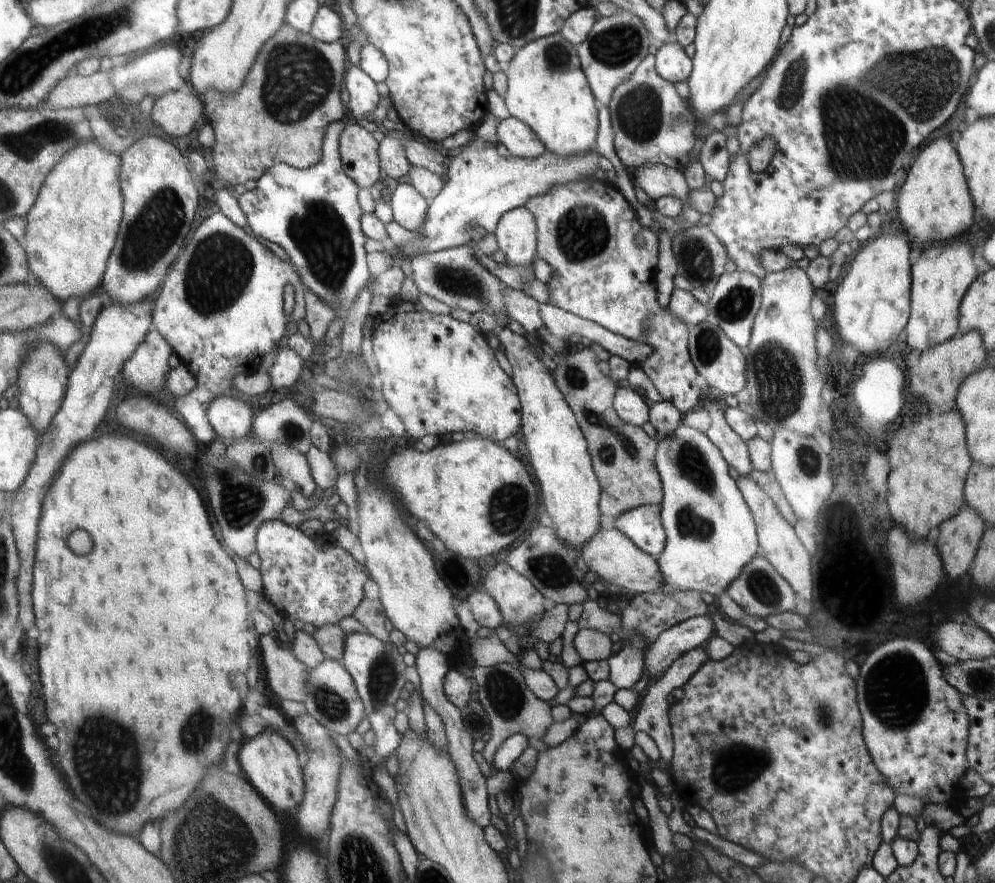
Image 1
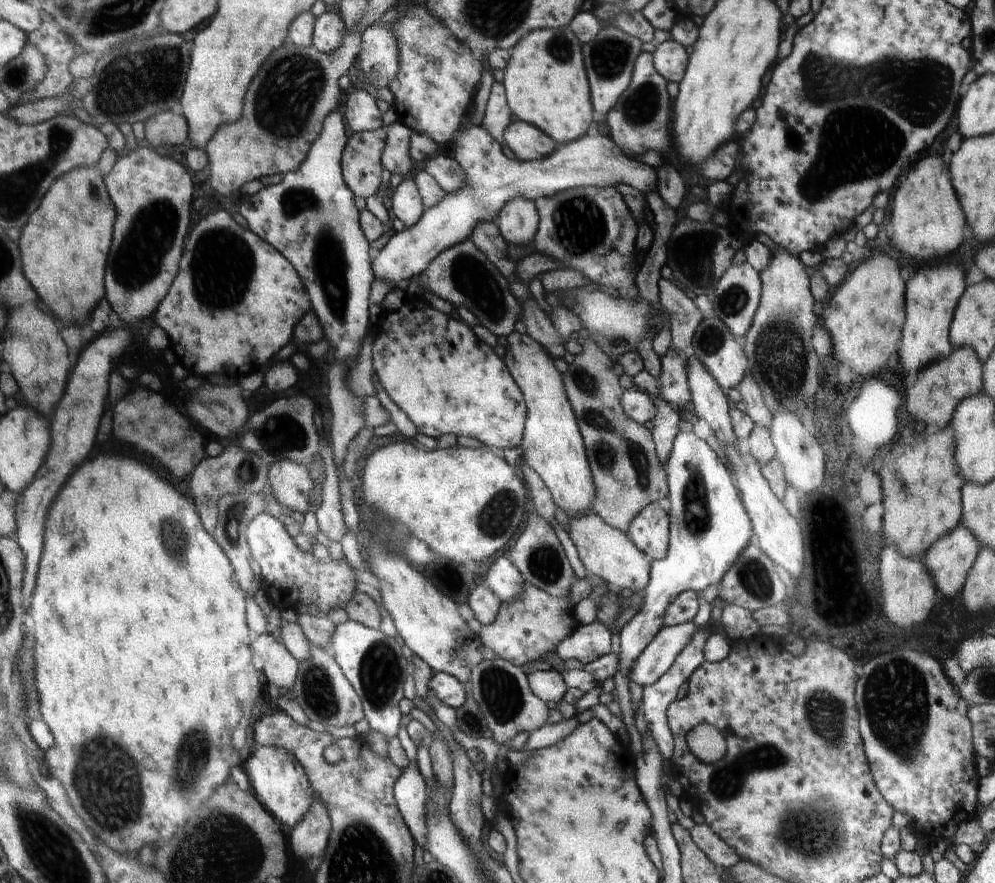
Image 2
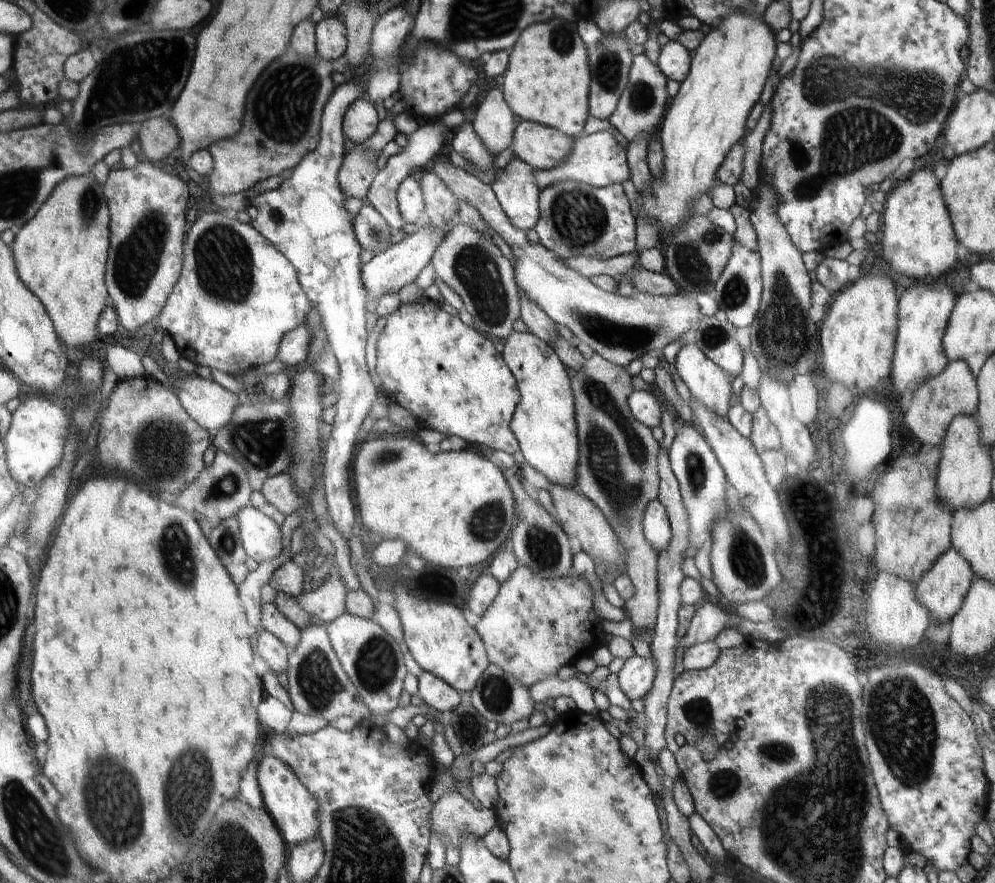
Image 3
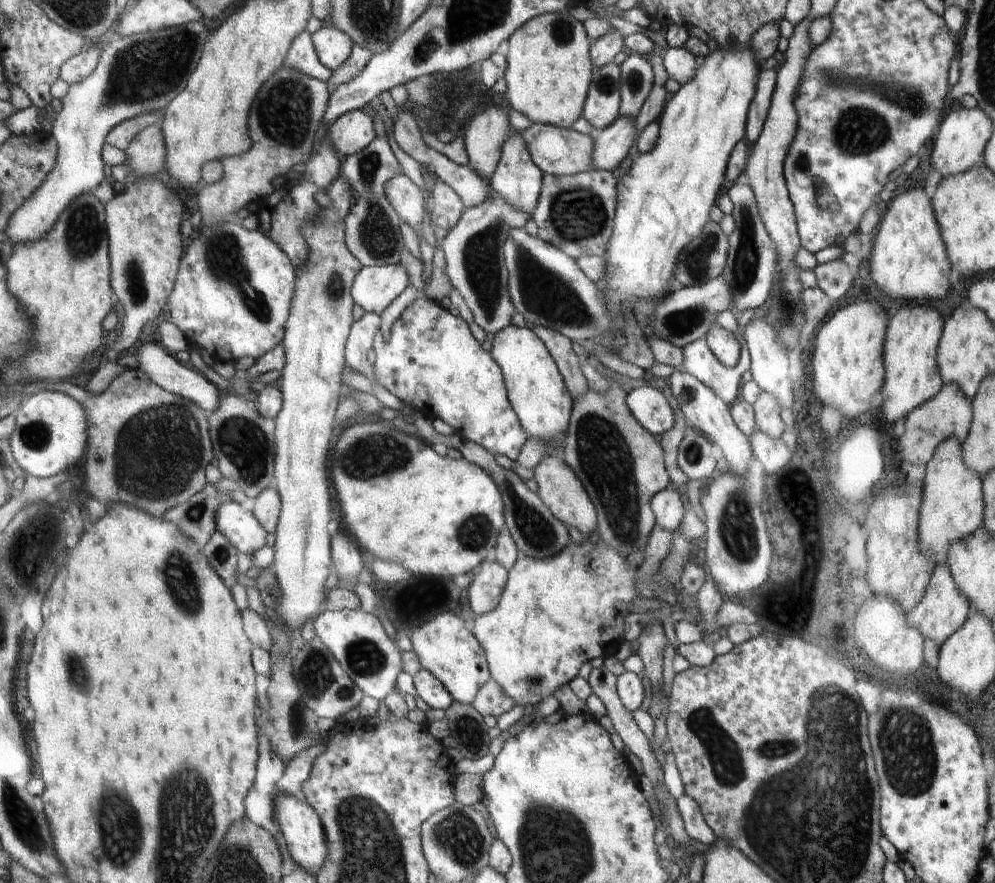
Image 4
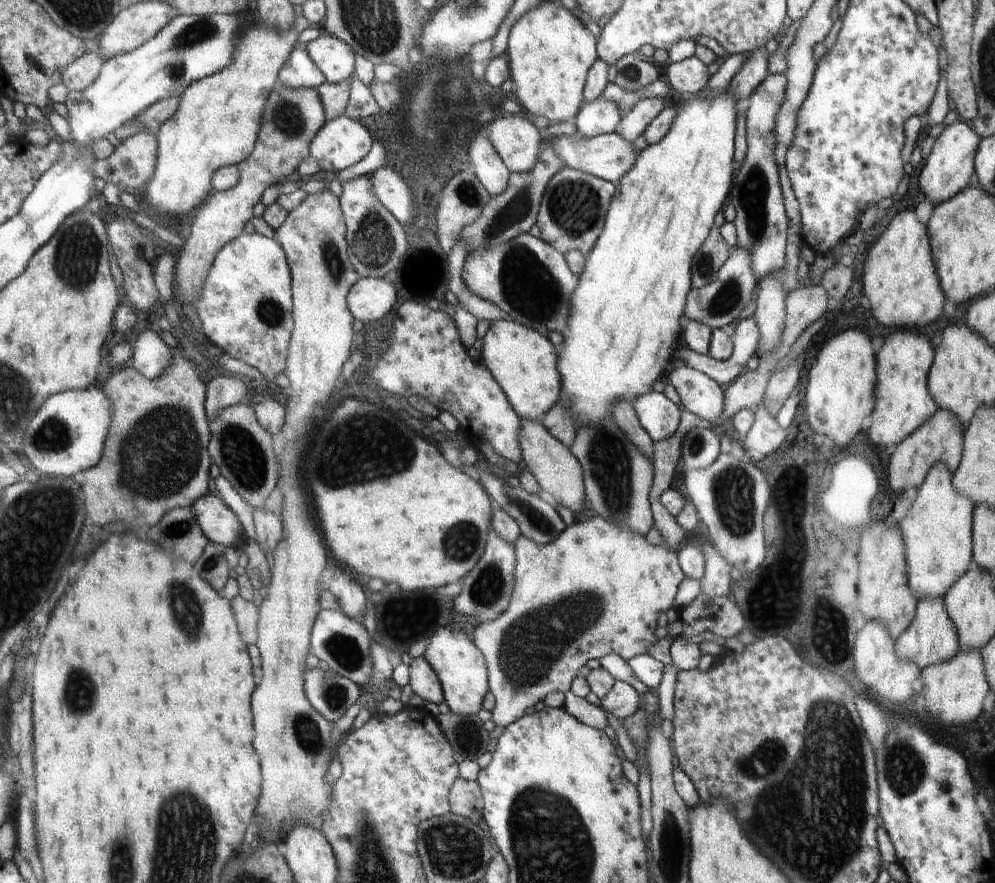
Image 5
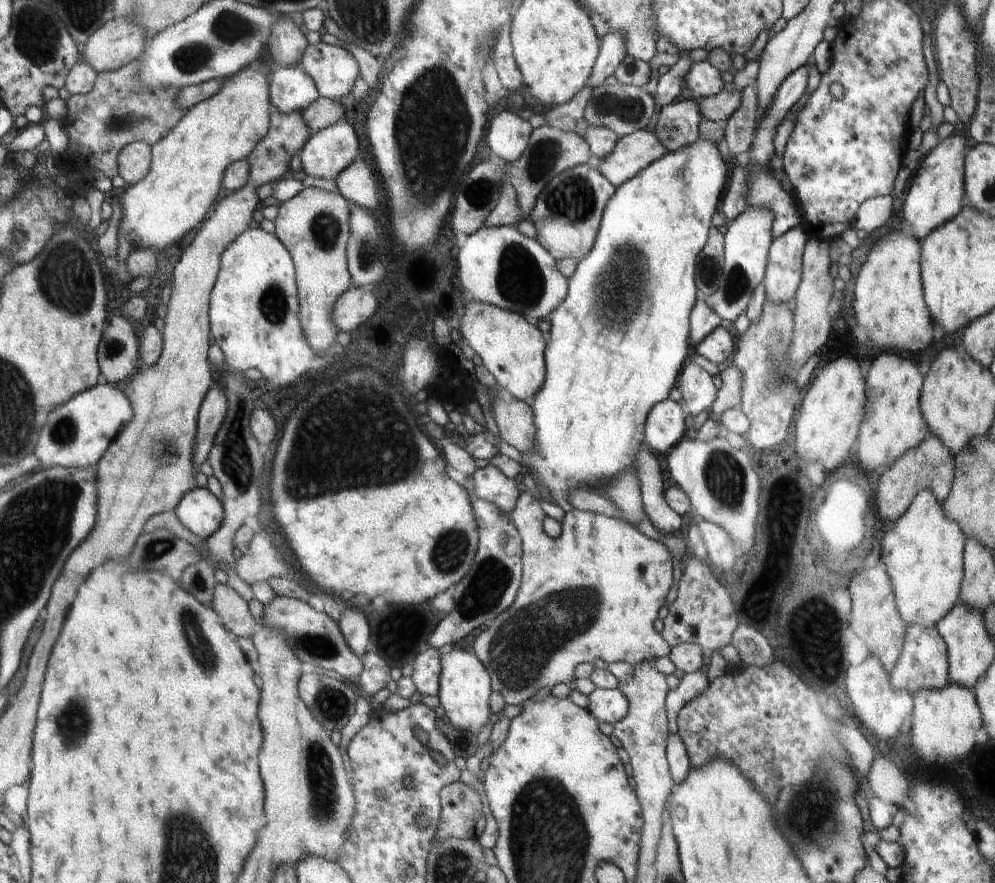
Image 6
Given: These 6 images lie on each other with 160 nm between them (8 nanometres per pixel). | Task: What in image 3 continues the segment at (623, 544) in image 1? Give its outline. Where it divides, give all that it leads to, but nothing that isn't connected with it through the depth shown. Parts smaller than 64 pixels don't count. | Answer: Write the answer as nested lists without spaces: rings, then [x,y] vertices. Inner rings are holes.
[[[550,483],[549,494],[554,505],[555,518],[560,526],[564,529],[570,542],[572,542],[577,550],[583,550],[589,554],[594,563],[602,562],[606,567],[606,571],[615,566],[622,566],[625,564],[625,550],[621,539],[614,534],[614,529],[609,523],[605,515],[598,506],[592,502],[586,495],[574,487],[562,486],[558,483]]]

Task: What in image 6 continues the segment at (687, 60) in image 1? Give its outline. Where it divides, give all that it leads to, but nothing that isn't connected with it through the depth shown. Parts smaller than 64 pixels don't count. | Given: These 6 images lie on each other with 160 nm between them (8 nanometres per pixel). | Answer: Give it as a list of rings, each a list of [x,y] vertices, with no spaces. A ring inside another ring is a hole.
[[[707,61],[690,64],[690,70],[684,78],[684,86],[695,98],[716,95],[727,87],[722,80],[721,72]]]

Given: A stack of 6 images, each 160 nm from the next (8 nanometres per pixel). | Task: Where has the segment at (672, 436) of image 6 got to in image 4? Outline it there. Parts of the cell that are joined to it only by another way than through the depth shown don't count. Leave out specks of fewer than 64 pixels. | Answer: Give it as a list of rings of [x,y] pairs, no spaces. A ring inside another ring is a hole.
[[[650,385],[638,387],[628,395],[630,412],[656,438],[668,433],[675,424],[675,412],[664,394]]]

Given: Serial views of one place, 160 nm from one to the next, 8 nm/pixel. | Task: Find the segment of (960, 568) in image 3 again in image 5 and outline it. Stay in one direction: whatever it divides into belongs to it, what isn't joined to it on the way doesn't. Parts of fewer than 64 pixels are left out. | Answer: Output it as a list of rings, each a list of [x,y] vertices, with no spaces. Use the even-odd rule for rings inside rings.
[[[943,598],[934,599],[922,599],[922,602],[917,604],[916,616],[912,624],[895,642],[897,649],[897,655],[902,661],[907,663],[914,663],[920,670],[928,668],[930,665],[937,665],[938,663],[952,661],[954,657],[960,652],[960,638],[957,635],[957,629],[953,625],[953,620],[946,612],[945,603]]]

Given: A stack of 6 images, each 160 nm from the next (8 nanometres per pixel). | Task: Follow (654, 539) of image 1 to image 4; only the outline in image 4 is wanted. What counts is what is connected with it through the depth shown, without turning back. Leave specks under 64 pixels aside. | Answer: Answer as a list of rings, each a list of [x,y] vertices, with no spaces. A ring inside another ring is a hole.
[[[670,486],[653,497],[652,507],[657,524],[670,532],[678,529],[687,511],[680,495]]]

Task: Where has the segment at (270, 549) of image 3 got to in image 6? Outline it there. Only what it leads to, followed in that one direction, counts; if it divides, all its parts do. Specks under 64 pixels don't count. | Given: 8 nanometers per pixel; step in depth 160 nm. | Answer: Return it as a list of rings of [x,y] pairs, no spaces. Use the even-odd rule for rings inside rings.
[[[196,487],[186,494],[176,512],[184,527],[205,540],[218,534],[226,522],[223,500],[208,488]]]

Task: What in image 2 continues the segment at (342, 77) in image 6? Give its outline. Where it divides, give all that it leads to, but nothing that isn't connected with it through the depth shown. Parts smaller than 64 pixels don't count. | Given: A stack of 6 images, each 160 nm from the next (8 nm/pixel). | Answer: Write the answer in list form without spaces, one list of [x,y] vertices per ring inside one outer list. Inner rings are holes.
[[[325,12],[315,17],[313,26],[313,44],[315,48],[334,53],[344,42],[344,22],[334,12]]]

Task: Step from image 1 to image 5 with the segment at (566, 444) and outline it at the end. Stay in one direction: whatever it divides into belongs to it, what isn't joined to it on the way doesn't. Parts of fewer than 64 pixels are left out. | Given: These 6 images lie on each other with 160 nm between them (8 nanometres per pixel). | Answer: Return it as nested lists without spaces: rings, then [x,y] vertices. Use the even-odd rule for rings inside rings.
[[[501,319],[490,322],[482,342],[483,349],[478,355],[493,377],[497,379],[516,414],[519,414],[521,418],[540,420],[547,410],[560,402],[562,398],[561,375],[557,369],[557,360],[560,355],[558,348],[550,342],[548,337],[520,323]]]

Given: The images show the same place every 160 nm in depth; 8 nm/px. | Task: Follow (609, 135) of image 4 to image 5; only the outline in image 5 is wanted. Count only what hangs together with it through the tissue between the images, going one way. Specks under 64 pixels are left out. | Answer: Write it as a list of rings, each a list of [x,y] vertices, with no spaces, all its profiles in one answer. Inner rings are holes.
[[[662,97],[640,100],[632,108],[632,111],[622,118],[622,130],[618,134],[622,135],[623,139],[634,142],[664,109],[664,99]]]

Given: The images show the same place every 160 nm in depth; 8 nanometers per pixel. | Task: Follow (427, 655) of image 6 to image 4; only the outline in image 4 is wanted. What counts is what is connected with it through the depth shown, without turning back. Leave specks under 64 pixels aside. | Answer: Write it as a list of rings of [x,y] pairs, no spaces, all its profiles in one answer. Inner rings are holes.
[[[421,668],[414,676],[416,692],[430,708],[446,710],[454,700],[449,689],[429,670]]]

